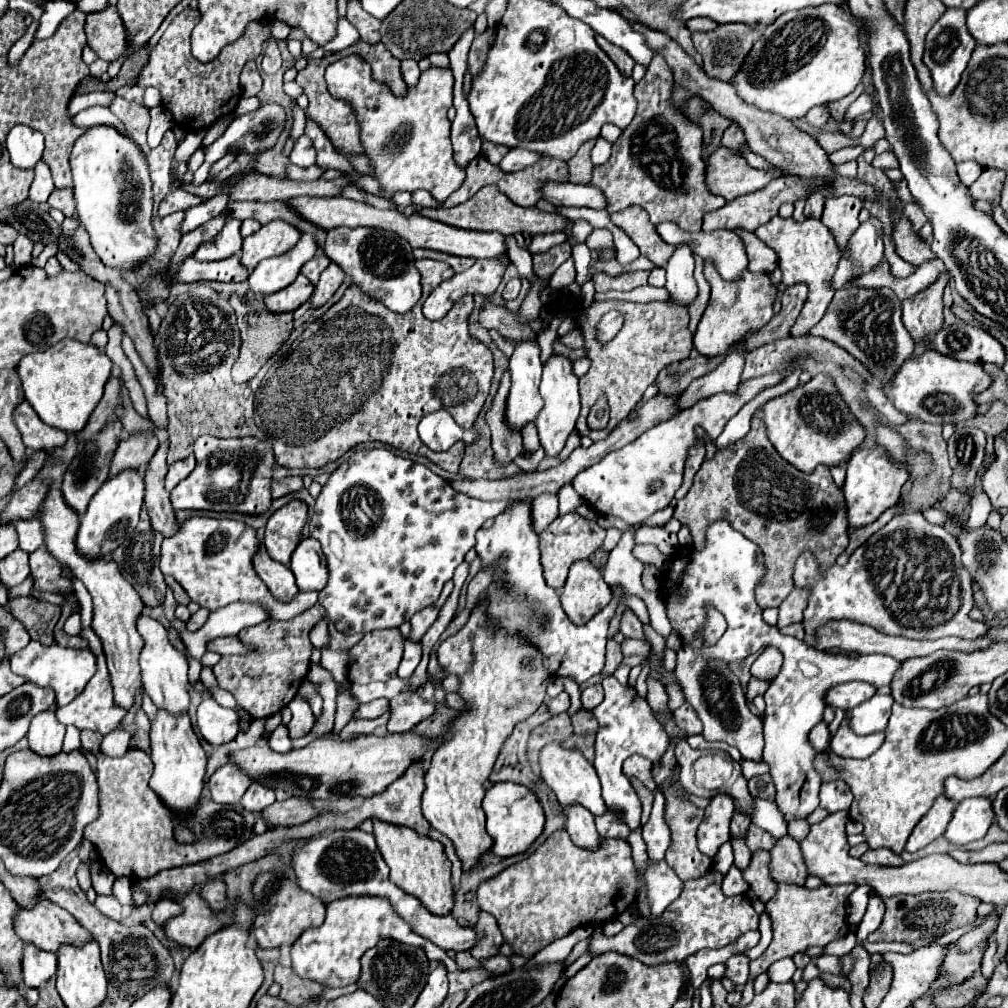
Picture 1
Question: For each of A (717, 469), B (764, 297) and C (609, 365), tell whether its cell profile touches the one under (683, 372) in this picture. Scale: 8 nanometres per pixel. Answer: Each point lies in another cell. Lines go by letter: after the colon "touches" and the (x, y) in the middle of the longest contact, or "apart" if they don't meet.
A: apart
B: touches (713, 355)
C: touches (667, 365)

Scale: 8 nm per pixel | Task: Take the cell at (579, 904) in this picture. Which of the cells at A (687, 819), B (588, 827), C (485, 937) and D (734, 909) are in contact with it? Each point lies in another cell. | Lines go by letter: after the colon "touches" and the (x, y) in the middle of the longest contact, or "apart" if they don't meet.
A: touches (673, 869)
B: touches (580, 845)
C: touches (496, 922)
D: touches (670, 902)

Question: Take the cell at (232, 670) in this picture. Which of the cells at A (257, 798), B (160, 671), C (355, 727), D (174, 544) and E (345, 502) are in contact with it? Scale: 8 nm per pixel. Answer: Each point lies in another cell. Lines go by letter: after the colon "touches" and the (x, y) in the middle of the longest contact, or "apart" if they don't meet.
A: apart
B: apart
C: apart
D: touches (295, 615)
E: touches (323, 608)

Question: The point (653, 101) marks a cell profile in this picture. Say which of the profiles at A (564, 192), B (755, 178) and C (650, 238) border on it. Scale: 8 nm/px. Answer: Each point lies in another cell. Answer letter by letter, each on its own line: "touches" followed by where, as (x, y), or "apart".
A: touches (600, 191)
B: touches (709, 189)
C: touches (640, 207)

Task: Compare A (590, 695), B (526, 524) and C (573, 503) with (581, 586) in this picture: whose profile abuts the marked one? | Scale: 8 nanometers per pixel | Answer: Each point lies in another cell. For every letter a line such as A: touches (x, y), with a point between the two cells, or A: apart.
A: apart
B: touches (588, 620)
C: apart

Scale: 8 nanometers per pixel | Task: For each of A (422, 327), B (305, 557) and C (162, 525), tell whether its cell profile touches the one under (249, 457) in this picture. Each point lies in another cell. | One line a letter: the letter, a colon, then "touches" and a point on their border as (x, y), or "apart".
A: touches (271, 448)
B: apart
C: touches (171, 503)

